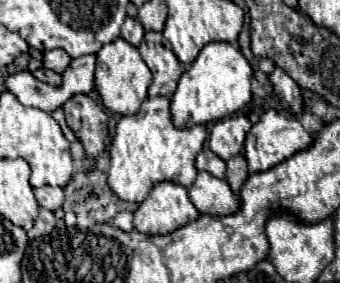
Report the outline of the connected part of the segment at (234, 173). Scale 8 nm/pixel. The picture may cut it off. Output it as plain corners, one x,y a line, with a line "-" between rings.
243,153
235,155
231,161
227,161
227,181
235,193
241,191
247,177
249,177
249,169
247,169
247,161
245,161

